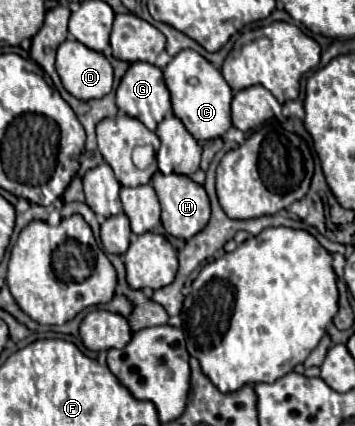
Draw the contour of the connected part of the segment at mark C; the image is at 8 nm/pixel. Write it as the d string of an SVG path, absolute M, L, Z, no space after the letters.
M182 50L164 68L164 82L170 92L174 116L186 126L186 130L198 142L216 140L228 132L228 128L232 126L232 116L230 116L232 90L222 78L220 70L214 68L204 56L200 56L194 50Z

